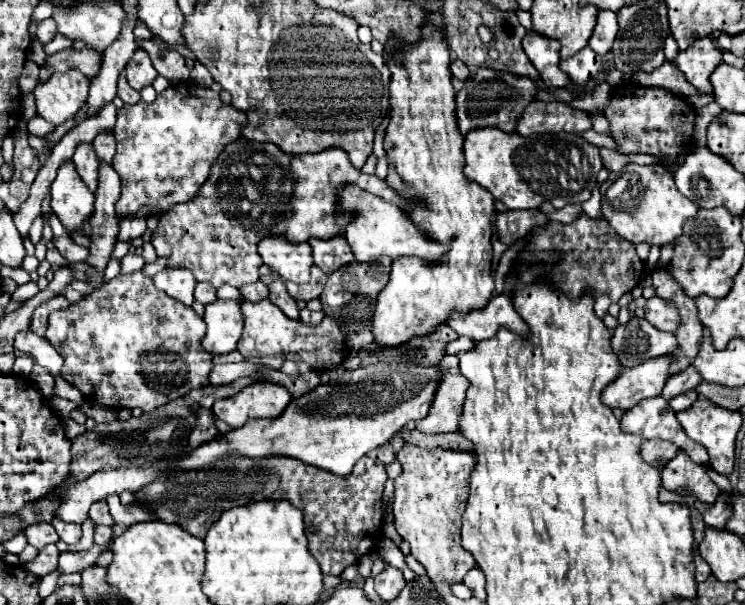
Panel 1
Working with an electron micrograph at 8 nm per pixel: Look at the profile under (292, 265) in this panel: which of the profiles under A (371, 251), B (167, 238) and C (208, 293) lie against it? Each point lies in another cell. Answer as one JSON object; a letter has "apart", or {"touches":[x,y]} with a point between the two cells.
{"A":"apart","B":{"touches":[276,235]},"C":"apart"}

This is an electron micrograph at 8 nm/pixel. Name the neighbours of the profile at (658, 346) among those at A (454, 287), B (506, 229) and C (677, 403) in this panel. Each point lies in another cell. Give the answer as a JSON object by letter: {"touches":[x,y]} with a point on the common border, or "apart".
{"A":"apart","B":"apart","C":"apart"}

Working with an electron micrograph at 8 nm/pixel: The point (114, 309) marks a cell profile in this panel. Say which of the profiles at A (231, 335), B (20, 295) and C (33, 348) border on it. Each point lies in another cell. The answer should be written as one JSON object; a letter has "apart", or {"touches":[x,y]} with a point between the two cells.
{"A":{"touches":[203,338]},"B":"apart","C":{"touches":[57,353]}}

